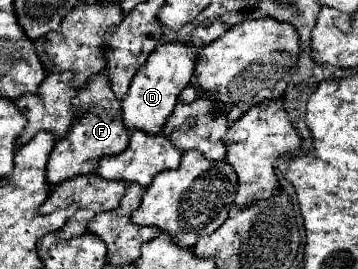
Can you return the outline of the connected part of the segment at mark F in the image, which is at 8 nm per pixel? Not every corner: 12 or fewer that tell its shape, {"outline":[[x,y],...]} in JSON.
{"outline":[[107,72],[73,98],[81,118],[55,144],[53,186],[93,174],[131,134]]}

